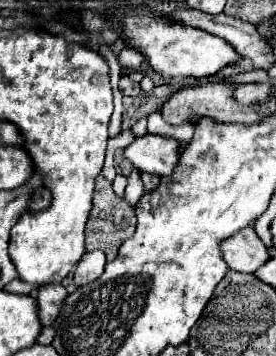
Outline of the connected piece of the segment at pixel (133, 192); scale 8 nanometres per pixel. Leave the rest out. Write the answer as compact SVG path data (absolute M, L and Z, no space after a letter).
M134 169L134 171L128 175L128 187L126 187L126 191L124 191L124 201L128 201L132 207L136 207L142 195L144 195L144 183L142 183L142 179L140 179L140 171Z

